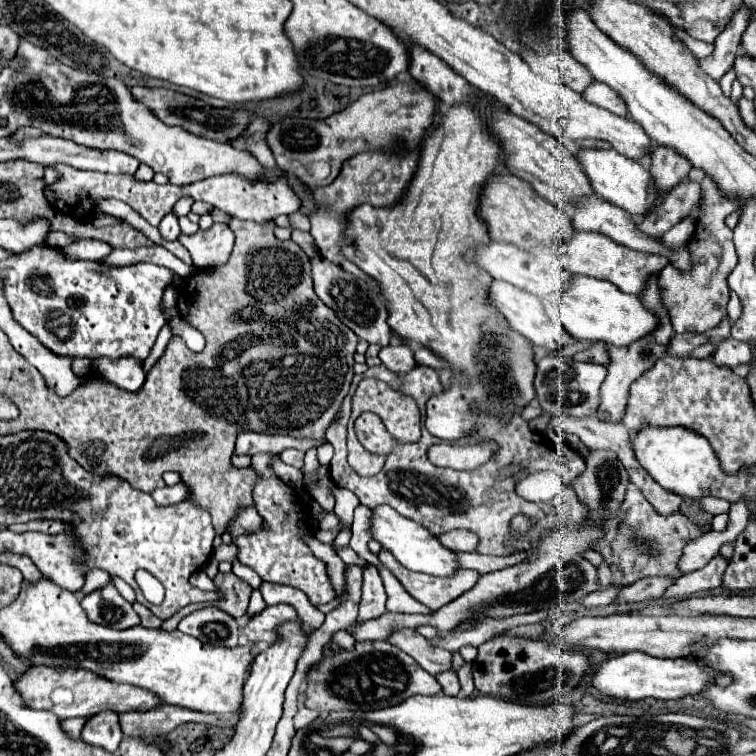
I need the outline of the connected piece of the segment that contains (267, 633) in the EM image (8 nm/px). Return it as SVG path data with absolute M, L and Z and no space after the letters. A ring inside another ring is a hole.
M276 604L266 606L260 614L254 614L248 618L248 624L244 626L244 632L250 642L256 644L272 644L278 638L276 624L280 620L298 620L296 612L288 604Z

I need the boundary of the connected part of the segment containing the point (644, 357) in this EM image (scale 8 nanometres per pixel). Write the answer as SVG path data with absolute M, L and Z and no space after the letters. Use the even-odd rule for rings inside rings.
M650 278L650 286L646 286L646 294L642 294L642 302L646 302L646 306L650 306L650 310L658 310L658 314L662 314L662 326L658 330L654 330L654 334L646 334L646 338L640 338L638 342L632 342L630 346L608 346L608 344L604 344L608 354L610 354L608 376L602 384L600 408L598 408L598 418L604 422L622 420L624 410L626 410L626 398L628 398L630 384L634 380L638 380L644 370L654 366L654 362L666 354L666 346L668 346L670 336L672 336L672 324L670 324L670 318L666 314L666 308L662 306L662 292L658 290L658 278Z

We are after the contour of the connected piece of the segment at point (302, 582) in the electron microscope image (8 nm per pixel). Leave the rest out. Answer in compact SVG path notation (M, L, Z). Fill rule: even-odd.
M268 454L252 456L252 466L262 476L262 480L254 488L254 504L256 504L256 510L260 512L260 516L264 518L266 528L256 534L250 534L250 536L238 536L234 540L240 550L238 560L242 564L250 566L262 580L278 582L278 584L286 584L286 586L302 590L314 606L328 604L330 600L336 598L336 592L330 582L326 562L318 560L312 554L312 550L298 538L298 534L302 530L308 530L306 528L308 514L304 514L302 506L292 498L286 484L282 480L278 480L278 476L272 472Z

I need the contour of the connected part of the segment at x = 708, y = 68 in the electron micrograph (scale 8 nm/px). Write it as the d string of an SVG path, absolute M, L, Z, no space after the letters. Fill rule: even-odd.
M742 8L732 16L730 24L716 38L714 52L708 58L698 60L698 66L702 66L702 72L710 74L710 78L720 80L734 66L734 60L738 56L740 36L746 30L746 24L748 24L748 10Z

